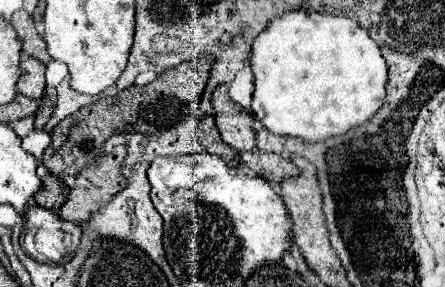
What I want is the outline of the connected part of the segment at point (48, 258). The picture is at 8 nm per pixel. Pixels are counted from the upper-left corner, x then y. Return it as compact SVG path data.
M30 205L22 217L24 227L20 243L30 257L40 263L60 263L70 259L80 239L80 227L76 223L60 221L52 211L40 205Z

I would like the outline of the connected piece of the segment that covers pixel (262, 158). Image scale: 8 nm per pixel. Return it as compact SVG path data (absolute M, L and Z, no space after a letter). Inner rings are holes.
M254 149L254 151L242 153L240 157L248 169L252 169L254 173L262 175L264 179L276 181L276 183L286 177L294 177L300 171L290 159L286 159L284 155L278 155L278 153L266 153L266 151Z

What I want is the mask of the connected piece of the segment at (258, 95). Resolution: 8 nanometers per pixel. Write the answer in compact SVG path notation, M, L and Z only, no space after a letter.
M298 9L298 11L286 11L274 19L268 21L266 29L260 31L254 41L252 41L252 57L250 57L250 67L252 67L252 73L254 73L254 95L252 95L252 107L250 111L254 113L254 117L258 117L262 121L262 125L274 133L274 135L290 135L290 137L300 137L300 139L306 139L306 141L324 141L324 137L334 137L334 135L340 135L340 133L346 133L348 129L360 125L360 123L366 123L378 109L380 109L380 103L384 103L384 85L386 85L386 73L388 73L388 67L386 67L386 61L380 53L380 47L374 39L370 39L368 31L362 29L354 19L350 17L340 17L340 15L330 15L330 13L318 13L318 11L310 11L310 9Z

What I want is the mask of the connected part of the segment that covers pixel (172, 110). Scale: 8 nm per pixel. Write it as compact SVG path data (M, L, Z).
M208 55L188 59L178 67L166 69L152 83L144 87L132 85L124 89L122 95L98 99L96 103L86 105L80 111L68 115L50 133L52 141L44 151L44 167L56 177L64 173L76 175L80 169L84 169L84 165L92 165L92 161L96 161L96 157L102 153L104 139L110 135L118 131L152 135L188 119L194 113L194 109L200 105L204 85L208 81L210 65L212 59Z

